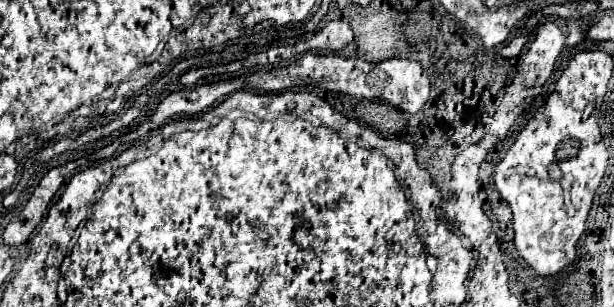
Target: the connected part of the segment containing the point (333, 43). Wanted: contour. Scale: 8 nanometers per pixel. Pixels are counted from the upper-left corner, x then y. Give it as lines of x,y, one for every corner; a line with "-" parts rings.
331,21
327,23
319,33
313,35
310,40
310,49
317,51
339,51
347,47
353,41
353,29
347,21

